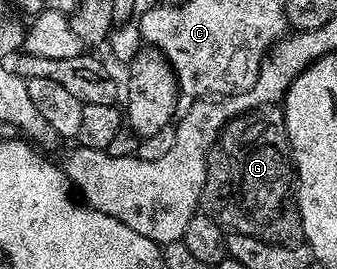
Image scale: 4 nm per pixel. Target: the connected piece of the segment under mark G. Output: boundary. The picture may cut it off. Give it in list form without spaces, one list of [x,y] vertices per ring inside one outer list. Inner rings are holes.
[[[280,107],[255,108],[236,120],[230,120],[209,151],[204,181],[200,211],[212,218],[226,233],[251,234],[251,238],[272,244],[295,244],[302,239],[293,154],[289,151],[289,136],[285,133],[285,113]]]

